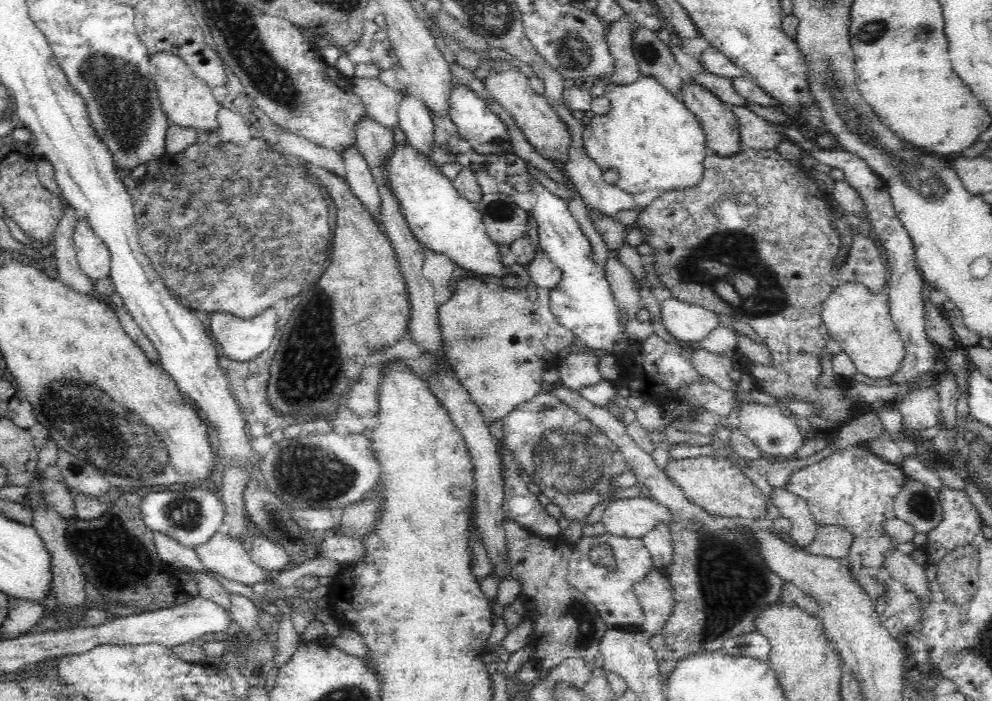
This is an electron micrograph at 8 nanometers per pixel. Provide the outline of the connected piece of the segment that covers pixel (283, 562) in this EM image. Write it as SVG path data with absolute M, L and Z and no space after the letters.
M265 536L253 538L249 557L260 568L265 571L273 571L275 574L291 567L291 555L282 546Z

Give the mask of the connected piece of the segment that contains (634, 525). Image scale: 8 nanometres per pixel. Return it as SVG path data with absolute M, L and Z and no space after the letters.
M642 495L612 501L601 520L606 532L612 535L642 538L660 522L669 526L672 513L668 507L663 507L648 495Z

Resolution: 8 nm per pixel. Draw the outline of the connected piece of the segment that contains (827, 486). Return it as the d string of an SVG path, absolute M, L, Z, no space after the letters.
M856 443L841 451L835 450L819 462L794 471L786 484L790 493L806 501L819 527L839 526L850 532L851 545L847 557L851 575L874 602L889 588L878 582L876 577L878 570L883 567L884 554L895 546L882 524L895 517L894 496L905 488L907 479L904 474L900 465L888 463L868 447Z

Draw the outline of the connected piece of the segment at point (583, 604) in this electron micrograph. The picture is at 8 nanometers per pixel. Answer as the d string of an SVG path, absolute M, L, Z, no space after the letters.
M504 519L506 552L509 560L509 578L521 584L525 618L532 623L533 631L528 644L534 648L535 659L543 673L557 667L563 660L583 658L592 669L602 668L600 643L608 626L600 618L596 607L570 585L567 564L572 545L561 536L538 537L530 530L510 519Z

